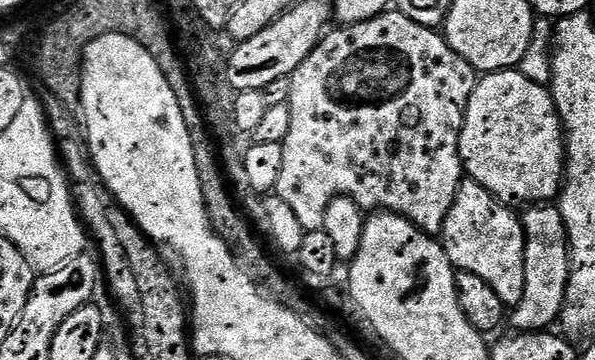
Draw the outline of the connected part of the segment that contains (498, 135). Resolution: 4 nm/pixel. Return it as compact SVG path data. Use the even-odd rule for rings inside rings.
M519 68L483 74L477 80L466 107L460 136L460 158L464 161L465 174L486 187L486 191L493 193L503 205L524 207L555 202L564 184L566 134L551 88L528 79Z

